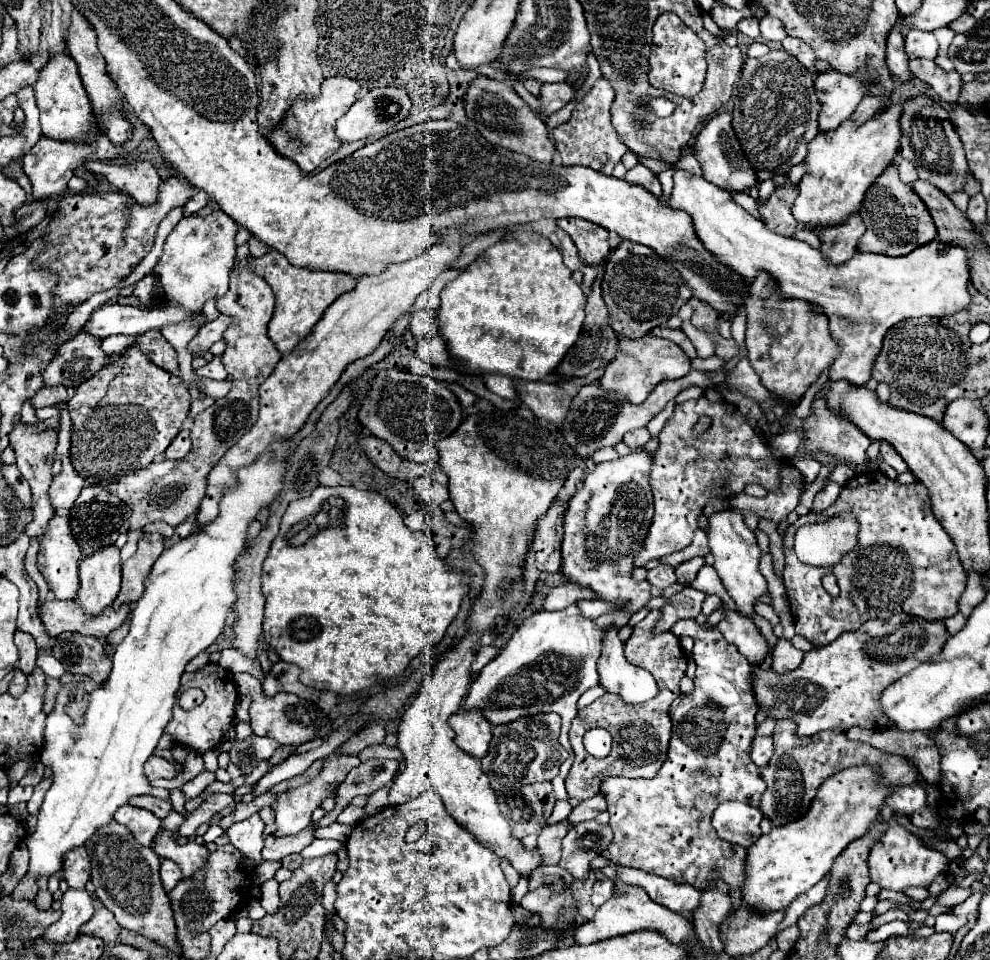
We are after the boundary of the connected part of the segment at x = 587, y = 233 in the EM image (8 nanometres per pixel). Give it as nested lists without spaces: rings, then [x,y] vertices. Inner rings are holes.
[[[556,219],[556,225],[564,229],[574,245],[578,247],[578,255],[582,265],[602,267],[606,257],[610,255],[610,233],[604,227],[598,227],[584,219]]]

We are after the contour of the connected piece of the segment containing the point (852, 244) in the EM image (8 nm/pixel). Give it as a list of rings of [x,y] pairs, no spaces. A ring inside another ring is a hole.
[[[852,213],[850,219],[846,219],[840,225],[830,225],[824,227],[818,237],[822,239],[822,253],[832,261],[832,263],[844,263],[848,261],[858,247],[858,239],[864,235],[866,225],[860,217],[860,213]]]

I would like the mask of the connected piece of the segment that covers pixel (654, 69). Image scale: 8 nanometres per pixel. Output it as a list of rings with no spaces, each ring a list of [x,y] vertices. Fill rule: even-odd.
[[[662,13],[654,23],[654,41],[650,51],[650,71],[648,81],[658,89],[674,89],[674,75],[680,71],[696,73],[696,61],[700,61],[700,51],[704,51],[704,41],[688,29],[682,19],[674,13]]]

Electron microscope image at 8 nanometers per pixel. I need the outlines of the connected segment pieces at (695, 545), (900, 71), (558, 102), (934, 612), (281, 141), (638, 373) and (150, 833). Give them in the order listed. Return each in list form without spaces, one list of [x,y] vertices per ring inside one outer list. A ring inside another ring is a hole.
[[[698,529],[696,535],[694,535],[694,541],[690,543],[690,547],[686,547],[686,549],[682,549],[682,551],[666,557],[664,563],[676,567],[676,565],[680,565],[682,561],[688,561],[688,559],[692,559],[692,557],[706,557],[708,553],[710,553],[710,547],[708,547],[708,541],[706,541],[706,533],[704,533],[702,529]]]
[[[898,25],[888,35],[886,65],[888,65],[890,73],[896,75],[900,81],[910,81],[912,73],[908,69],[908,53],[904,49],[904,35],[902,35],[902,31],[900,31]]]
[[[544,83],[538,97],[540,115],[550,117],[552,113],[560,111],[572,97],[574,97],[574,89],[570,83]]]
[[[864,471],[858,473],[856,477],[852,477],[844,487],[840,497],[820,515],[822,519],[830,519],[836,513],[842,511],[854,511],[854,515],[858,515],[860,521],[860,549],[858,551],[870,551],[872,553],[850,553],[846,555],[846,559],[842,559],[842,563],[834,565],[832,571],[828,571],[826,567],[810,567],[798,561],[798,557],[794,555],[794,533],[798,527],[806,525],[806,523],[816,523],[818,521],[818,513],[808,513],[796,519],[796,523],[792,523],[786,529],[784,535],[784,557],[786,557],[786,567],[782,571],[782,579],[786,585],[786,593],[788,593],[788,601],[790,601],[790,613],[796,621],[796,633],[806,637],[810,643],[814,643],[816,647],[828,645],[832,643],[836,637],[840,637],[846,631],[856,631],[864,621],[874,619],[874,617],[888,617],[888,613],[910,613],[916,617],[922,617],[926,621],[936,621],[936,619],[948,619],[954,617],[958,613],[958,601],[964,593],[966,587],[966,571],[962,567],[962,561],[958,557],[956,545],[952,541],[952,537],[944,531],[944,527],[938,523],[938,519],[932,513],[932,505],[930,505],[930,497],[926,487],[922,487],[920,481],[912,483],[912,485],[900,485],[898,481],[888,479],[882,471]],[[826,573],[836,575],[838,579],[838,587],[840,587],[840,595],[832,597],[824,587],[822,587],[822,577]]]
[[[328,77],[322,81],[322,93],[318,99],[298,99],[298,103],[294,103],[294,107],[286,113],[284,123],[278,125],[274,133],[264,131],[264,135],[274,145],[274,149],[292,159],[300,167],[300,171],[312,173],[324,159],[338,151],[340,143],[334,135],[334,125],[338,117],[342,117],[352,107],[360,91],[360,83],[350,77]]]
[[[644,335],[640,339],[640,345],[636,345],[632,351],[624,351],[620,349],[616,359],[606,367],[604,377],[600,379],[602,389],[606,391],[616,391],[620,395],[624,395],[632,405],[640,405],[644,403],[644,399],[648,397],[648,393],[666,379],[680,379],[682,375],[688,375],[690,371],[690,359],[688,355],[672,341],[668,339],[658,339],[652,335]]]
[[[124,805],[116,811],[114,819],[128,827],[130,833],[134,835],[134,839],[138,839],[140,845],[146,845],[150,847],[152,843],[152,837],[158,833],[160,829],[160,819],[156,815],[152,815],[150,811],[146,809],[138,809],[138,807],[132,807],[132,805]]]

